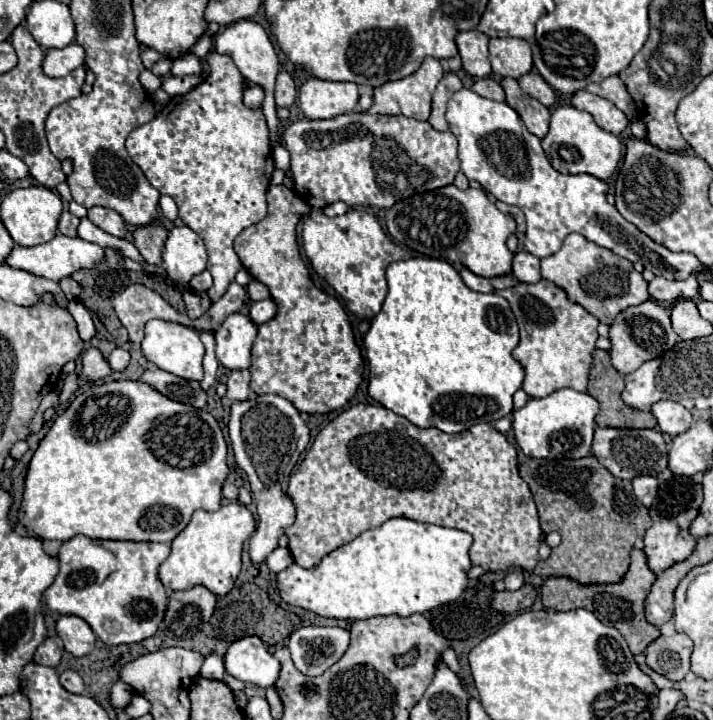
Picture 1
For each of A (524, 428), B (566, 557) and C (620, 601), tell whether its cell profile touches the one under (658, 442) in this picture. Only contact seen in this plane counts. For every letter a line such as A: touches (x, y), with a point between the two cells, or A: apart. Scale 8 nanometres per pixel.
A: touches (592, 441)
B: touches (608, 470)
C: apart

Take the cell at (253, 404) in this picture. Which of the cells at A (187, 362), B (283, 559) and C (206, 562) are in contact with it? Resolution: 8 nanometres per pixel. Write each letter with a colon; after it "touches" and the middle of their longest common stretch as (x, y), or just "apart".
A: apart
B: touches (269, 554)
C: touches (253, 532)

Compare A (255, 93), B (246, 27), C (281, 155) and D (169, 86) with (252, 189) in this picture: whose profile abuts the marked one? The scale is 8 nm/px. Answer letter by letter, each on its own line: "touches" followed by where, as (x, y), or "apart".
A: touches (245, 104)
B: touches (231, 60)
C: touches (273, 159)
D: touches (187, 91)

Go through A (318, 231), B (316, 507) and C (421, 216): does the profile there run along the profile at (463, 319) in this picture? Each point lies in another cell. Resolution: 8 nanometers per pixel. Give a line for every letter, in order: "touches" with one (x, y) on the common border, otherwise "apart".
A: touches (387, 285)
B: touches (429, 427)
C: touches (437, 258)

